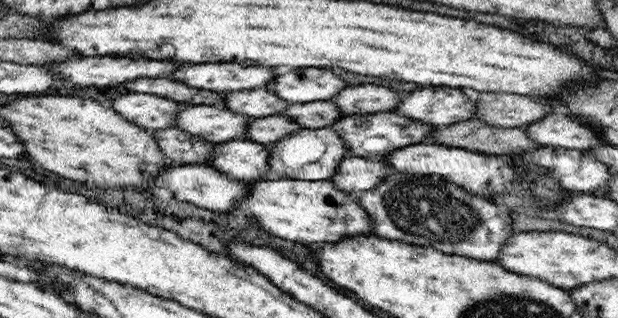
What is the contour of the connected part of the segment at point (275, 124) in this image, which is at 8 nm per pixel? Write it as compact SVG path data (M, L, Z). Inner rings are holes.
M281 114L252 118L246 126L245 137L241 137L241 139L267 145L298 129L300 129L300 125L296 121L292 121Z

